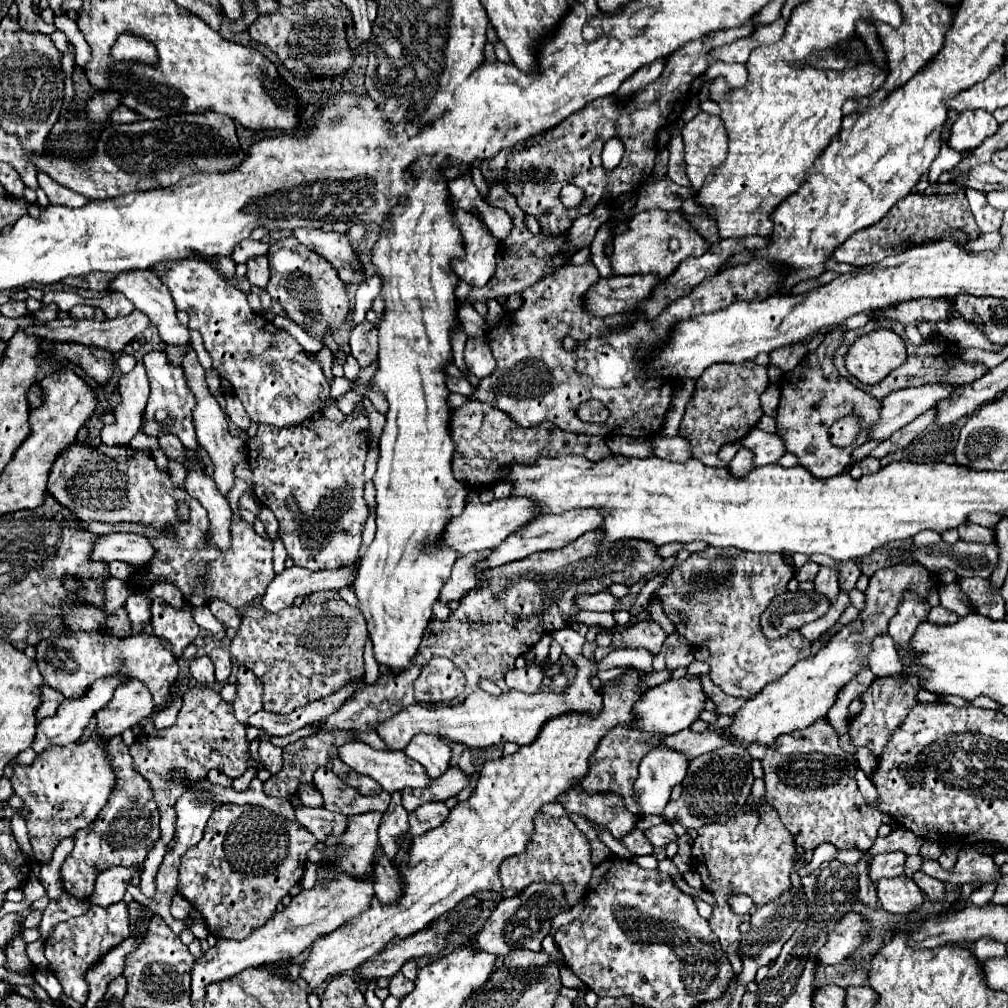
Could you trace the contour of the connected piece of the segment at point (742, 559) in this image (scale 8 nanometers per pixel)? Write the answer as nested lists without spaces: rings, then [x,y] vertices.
[[[707,546],[701,552],[693,552],[681,566],[673,568],[673,572],[667,576],[665,584],[655,592],[659,596],[659,600],[663,602],[663,610],[669,618],[673,618],[679,610],[685,612],[689,626],[683,626],[683,628],[679,626],[677,632],[681,636],[685,636],[691,646],[709,648],[709,652],[711,652],[709,676],[711,676],[713,684],[719,686],[729,696],[753,698],[767,684],[785,676],[793,664],[797,664],[799,660],[803,660],[811,654],[811,648],[809,648],[811,642],[805,644],[805,640],[799,632],[789,632],[781,640],[767,640],[759,628],[759,616],[765,612],[769,602],[777,594],[783,594],[787,590],[789,568],[791,566],[787,566],[783,556],[777,552],[755,554],[755,552],[741,552],[737,548]]]

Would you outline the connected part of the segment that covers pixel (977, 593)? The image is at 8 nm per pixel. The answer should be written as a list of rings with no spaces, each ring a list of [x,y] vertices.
[[[961,578],[961,590],[967,594],[971,608],[991,620],[1001,620],[1005,616],[1005,604],[999,590],[989,588],[989,580],[983,578]]]

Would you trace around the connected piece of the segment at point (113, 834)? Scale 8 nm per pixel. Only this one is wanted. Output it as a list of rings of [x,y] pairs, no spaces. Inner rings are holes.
[[[113,736],[109,740],[109,754],[111,764],[117,774],[117,784],[105,804],[105,808],[99,812],[97,820],[75,834],[73,850],[65,858],[61,866],[61,878],[65,890],[81,900],[87,900],[93,892],[93,884],[99,872],[111,868],[111,866],[129,866],[129,864],[141,864],[149,852],[149,848],[155,846],[155,842],[161,838],[159,830],[159,818],[157,802],[153,800],[153,792],[147,784],[147,780],[133,768],[133,758],[129,756],[129,748],[125,746],[121,736]]]

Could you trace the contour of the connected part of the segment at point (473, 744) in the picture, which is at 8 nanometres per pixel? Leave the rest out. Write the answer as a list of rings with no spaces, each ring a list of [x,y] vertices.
[[[570,626],[555,631],[552,636],[559,642],[562,652],[572,659],[577,668],[577,678],[571,686],[565,688],[565,692],[555,694],[553,690],[537,690],[535,694],[523,694],[517,690],[509,690],[499,696],[491,696],[483,690],[477,690],[477,692],[469,694],[467,700],[459,706],[437,706],[437,708],[409,706],[409,708],[403,708],[393,718],[383,720],[377,728],[377,734],[385,740],[385,744],[391,750],[405,750],[405,746],[411,742],[411,738],[421,732],[449,738],[449,740],[461,742],[469,748],[491,748],[491,746],[505,744],[505,742],[515,742],[515,744],[523,746],[523,744],[531,744],[537,738],[541,726],[555,716],[561,716],[565,712],[597,714],[603,700],[601,700],[601,694],[597,690],[593,690],[589,684],[589,678],[595,672],[597,663],[582,654],[585,637]]]

